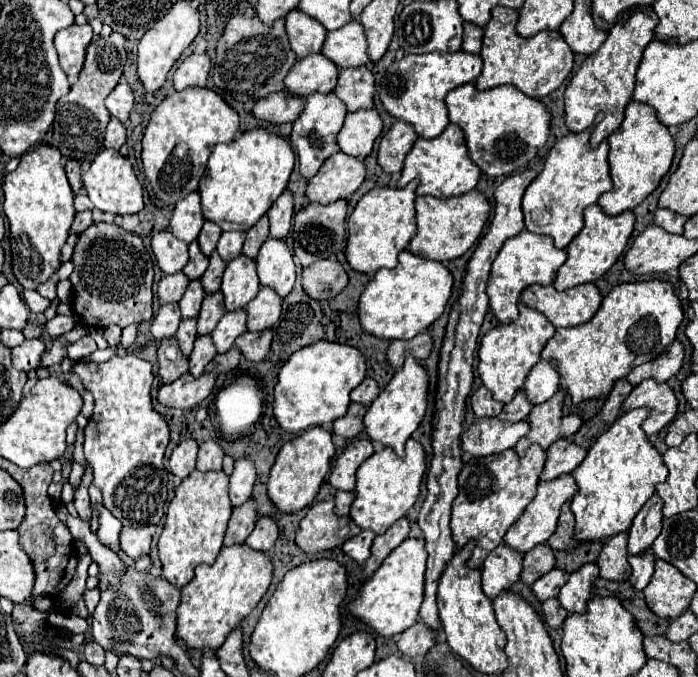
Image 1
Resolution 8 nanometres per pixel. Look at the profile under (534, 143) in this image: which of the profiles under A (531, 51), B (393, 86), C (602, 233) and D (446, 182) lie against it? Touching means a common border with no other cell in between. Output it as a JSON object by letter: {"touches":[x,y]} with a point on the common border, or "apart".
{"A":{"touches":[503,85]},"B":{"touches":[446,96]},"C":"apart","D":{"touches":[465,147]}}

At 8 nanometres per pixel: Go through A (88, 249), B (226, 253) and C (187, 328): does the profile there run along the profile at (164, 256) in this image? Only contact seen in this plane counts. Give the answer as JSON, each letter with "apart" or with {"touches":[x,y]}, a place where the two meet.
{"A":{"touches":[151,253]},"B":"apart","C":"apart"}

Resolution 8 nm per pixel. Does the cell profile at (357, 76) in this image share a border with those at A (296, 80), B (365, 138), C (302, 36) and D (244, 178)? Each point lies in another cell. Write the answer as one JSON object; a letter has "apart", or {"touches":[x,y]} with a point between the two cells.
{"A":{"touches":[336,80]},"B":{"touches":[360,110]},"C":"apart","D":"apart"}

